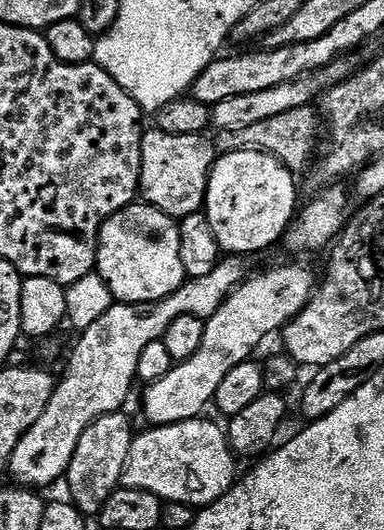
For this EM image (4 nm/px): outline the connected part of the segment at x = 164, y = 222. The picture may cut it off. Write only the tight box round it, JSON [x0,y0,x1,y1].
[96,204,188,304]

